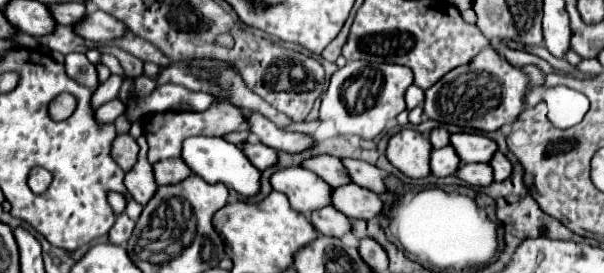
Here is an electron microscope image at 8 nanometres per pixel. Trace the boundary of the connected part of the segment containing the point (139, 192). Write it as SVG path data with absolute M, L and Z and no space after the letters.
M141 135L136 141L139 145L139 158L137 158L133 170L129 170L125 174L125 186L127 186L127 192L133 196L133 200L137 200L139 204L145 206L149 202L149 198L155 194L157 184L153 178L153 168L147 159L149 146L146 138Z

